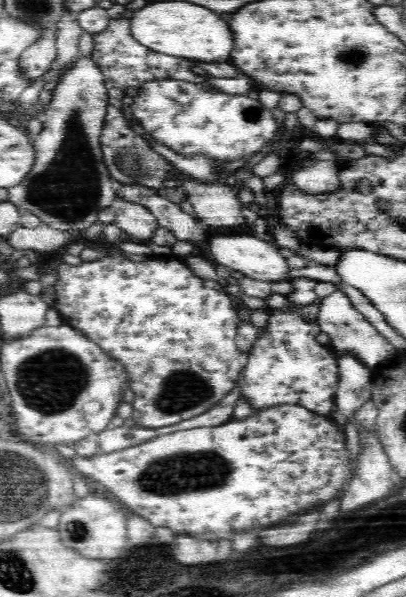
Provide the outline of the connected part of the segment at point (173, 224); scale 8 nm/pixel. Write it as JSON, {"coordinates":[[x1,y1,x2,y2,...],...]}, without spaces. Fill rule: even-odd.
{"coordinates":[[121,184,120,189,123,201,146,207,155,215,155,219,159,221,159,226,175,231,173,234,179,239,190,241,194,247,205,247,205,241,207,244,211,231,194,215,183,212,179,204,166,199,157,190,133,184]]}

